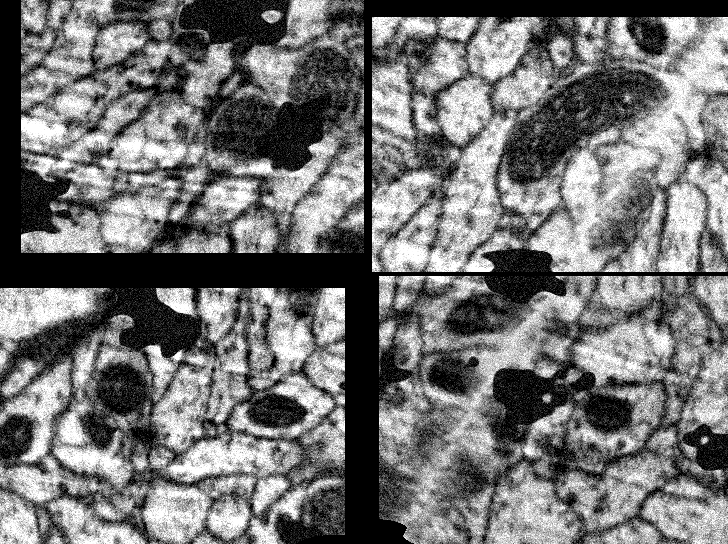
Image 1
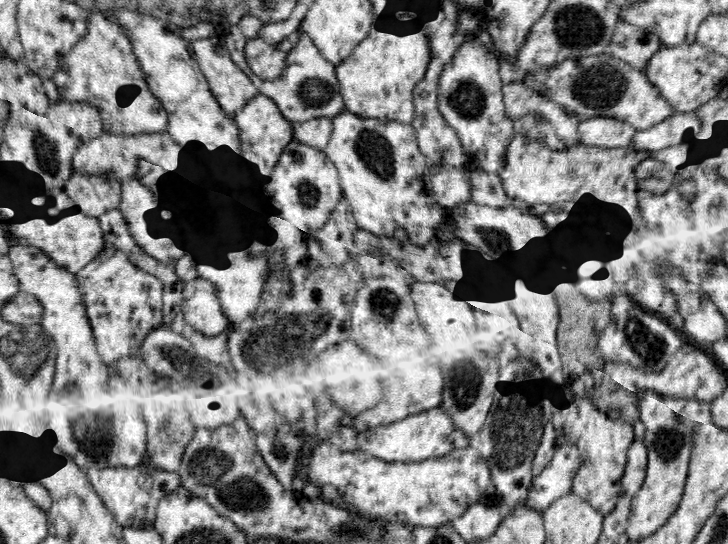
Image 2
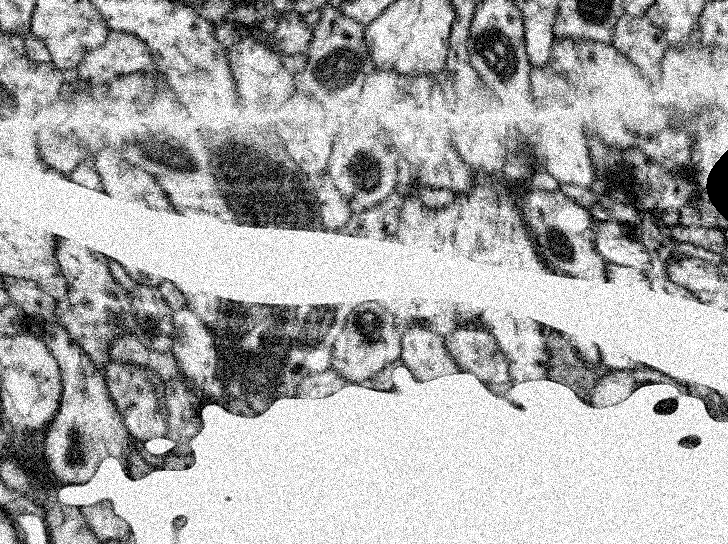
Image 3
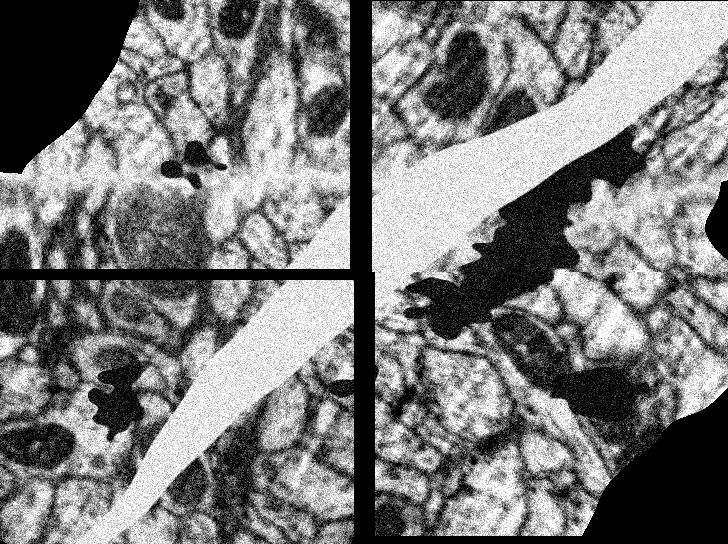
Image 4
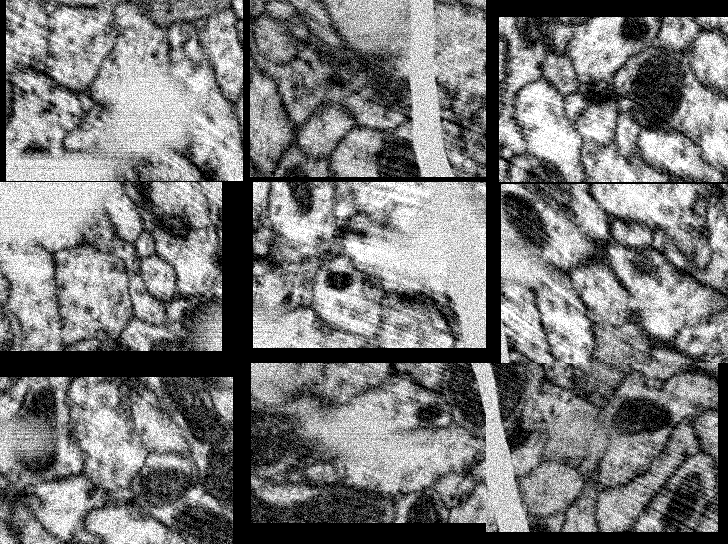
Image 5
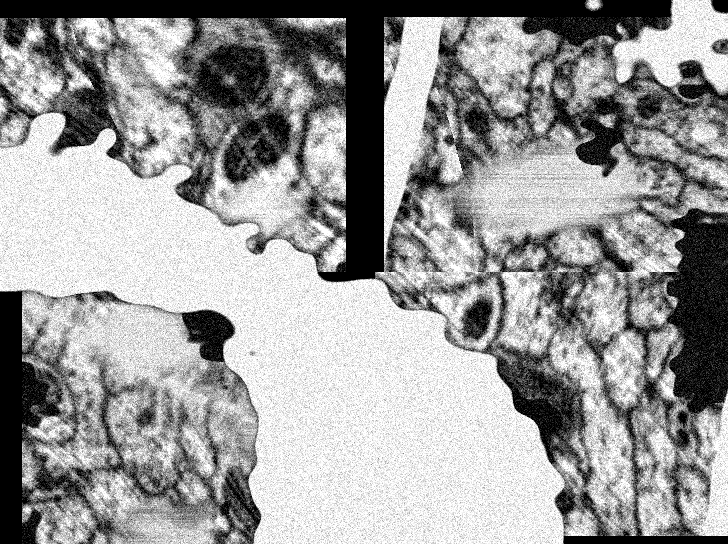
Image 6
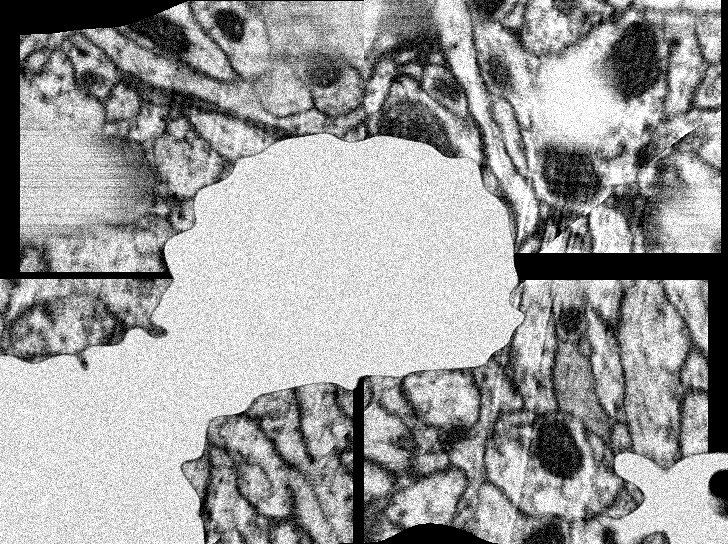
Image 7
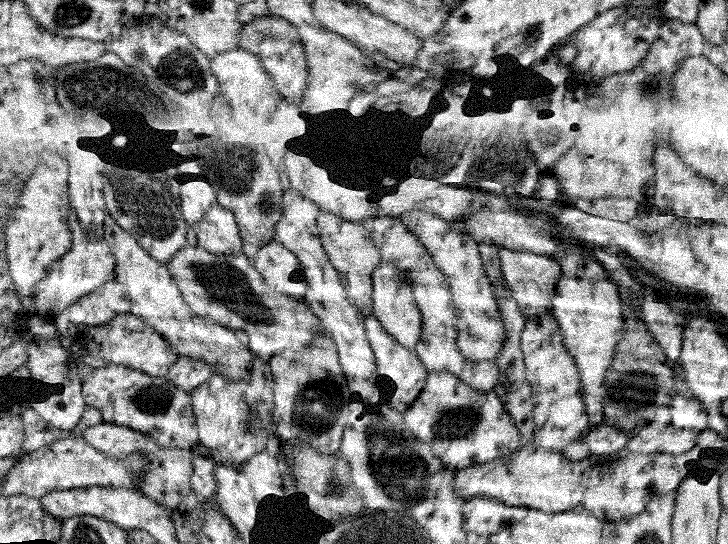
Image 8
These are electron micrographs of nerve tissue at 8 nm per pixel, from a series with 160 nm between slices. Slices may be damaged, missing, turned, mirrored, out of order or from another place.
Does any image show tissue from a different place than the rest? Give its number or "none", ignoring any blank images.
none

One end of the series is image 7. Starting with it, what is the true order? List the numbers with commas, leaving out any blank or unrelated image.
7, 4, 8, 1, 6, 5, 2, 3

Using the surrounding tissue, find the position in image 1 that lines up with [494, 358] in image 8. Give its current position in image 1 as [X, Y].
[243, 356]

